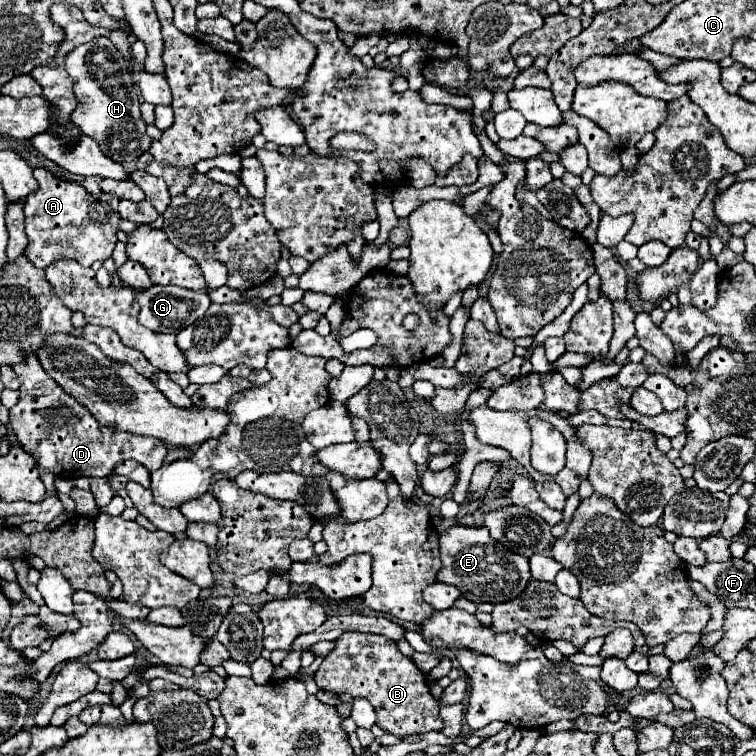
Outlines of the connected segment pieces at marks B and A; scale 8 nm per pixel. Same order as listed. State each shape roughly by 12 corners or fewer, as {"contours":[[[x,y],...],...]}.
{"contours":[[[342,634],[314,680],[370,700],[394,736],[444,728],[424,674],[386,636]],[[34,170],[24,256],[108,260],[118,198]]]}

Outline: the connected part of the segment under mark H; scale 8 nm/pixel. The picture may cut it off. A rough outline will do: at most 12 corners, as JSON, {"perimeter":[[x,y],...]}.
{"perimeter":[[108,38],[66,58],[74,124],[134,168],[150,148],[138,84]]}

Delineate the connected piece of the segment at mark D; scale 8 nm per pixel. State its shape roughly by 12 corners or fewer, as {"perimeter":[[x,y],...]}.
{"perimeter":[[36,354],[8,428],[38,468],[106,478],[164,464],[158,438],[100,426]]}

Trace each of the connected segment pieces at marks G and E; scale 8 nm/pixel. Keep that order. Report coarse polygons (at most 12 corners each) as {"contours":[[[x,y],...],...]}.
{"contours":[[[178,286],[134,292],[140,324],[180,332],[210,306],[206,292]],[[486,528],[440,534],[438,582],[472,602],[506,602],[530,582],[528,558]]]}

